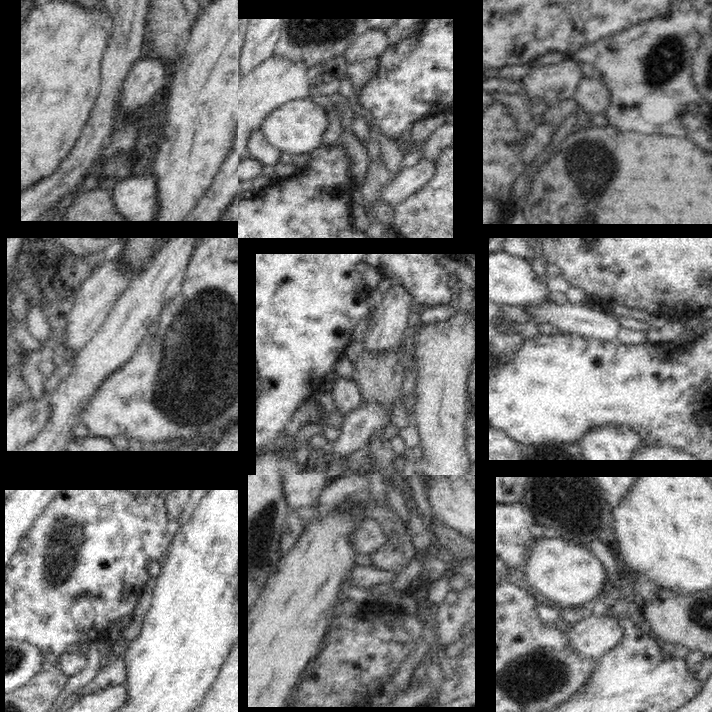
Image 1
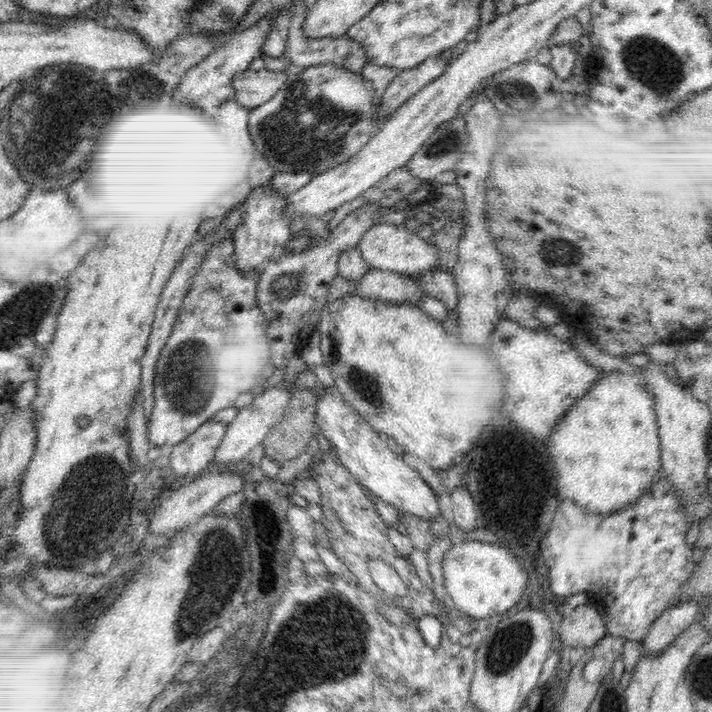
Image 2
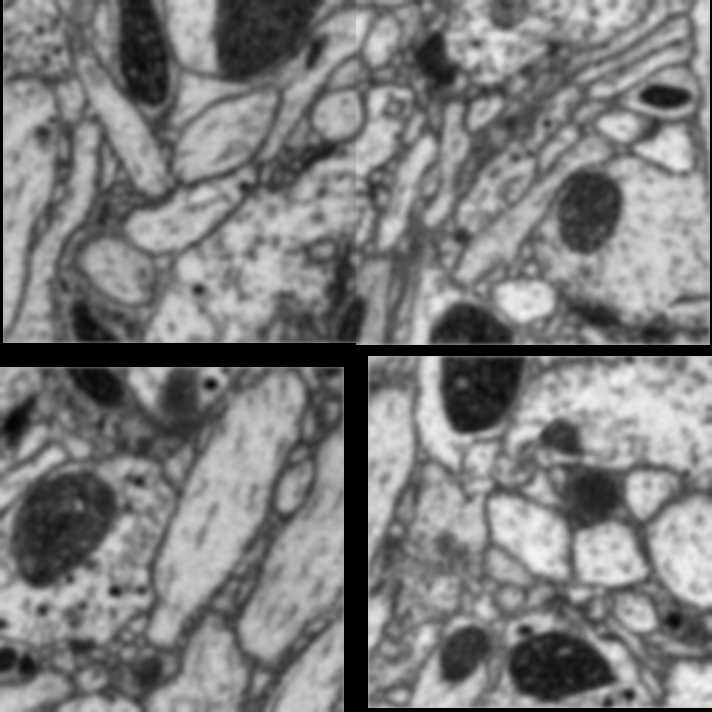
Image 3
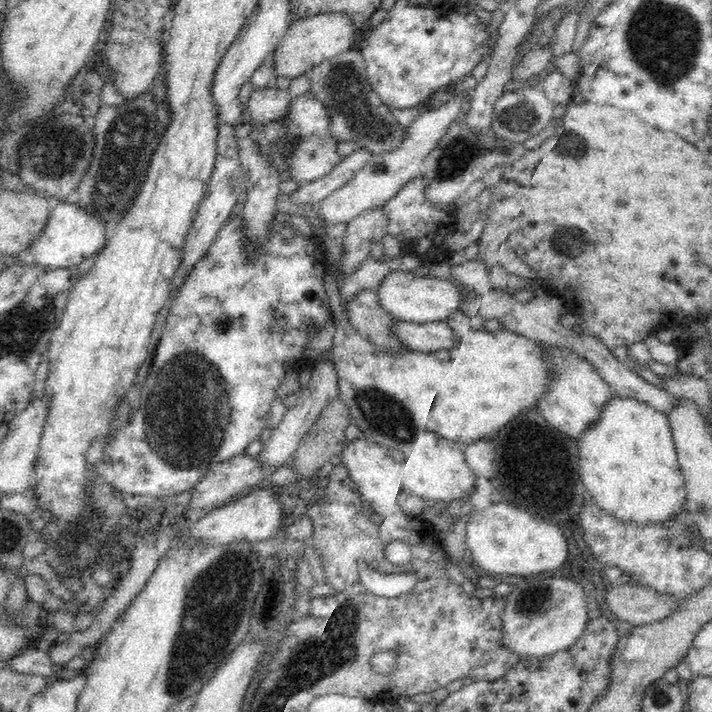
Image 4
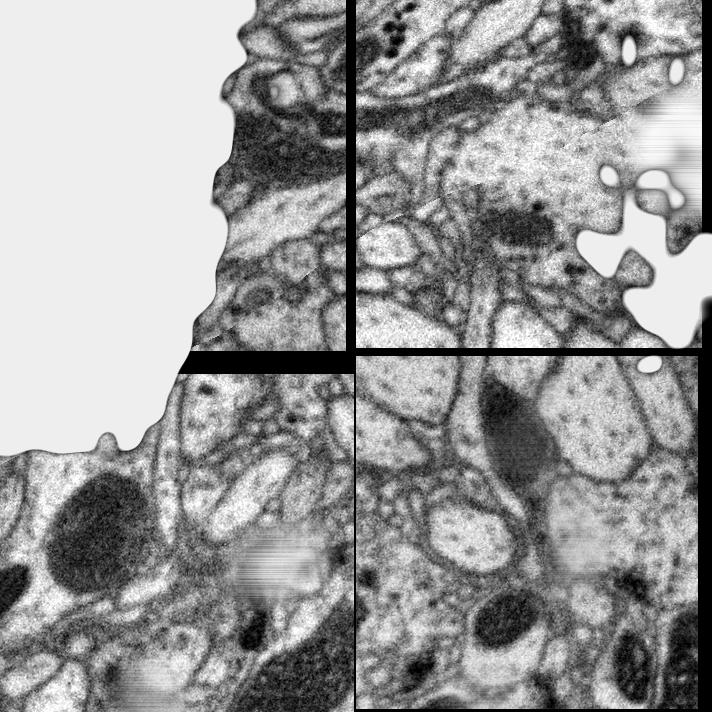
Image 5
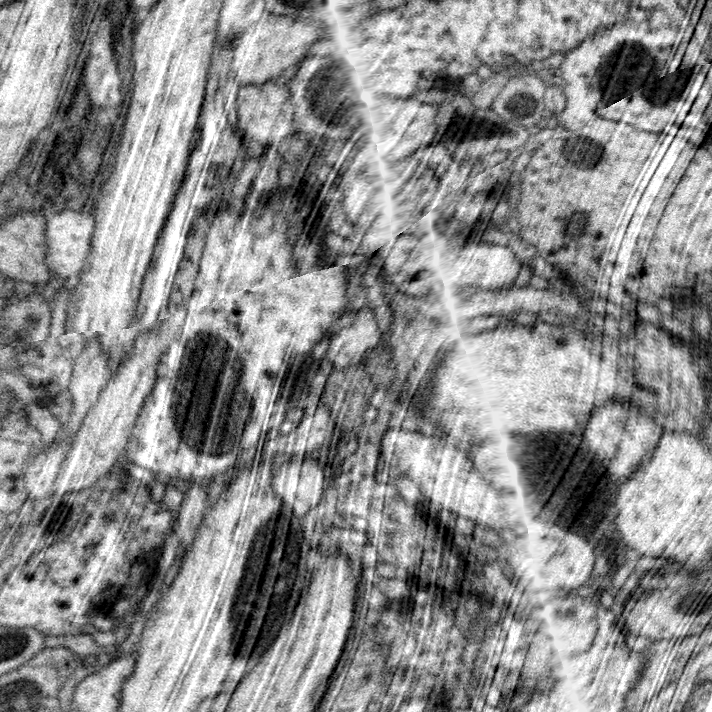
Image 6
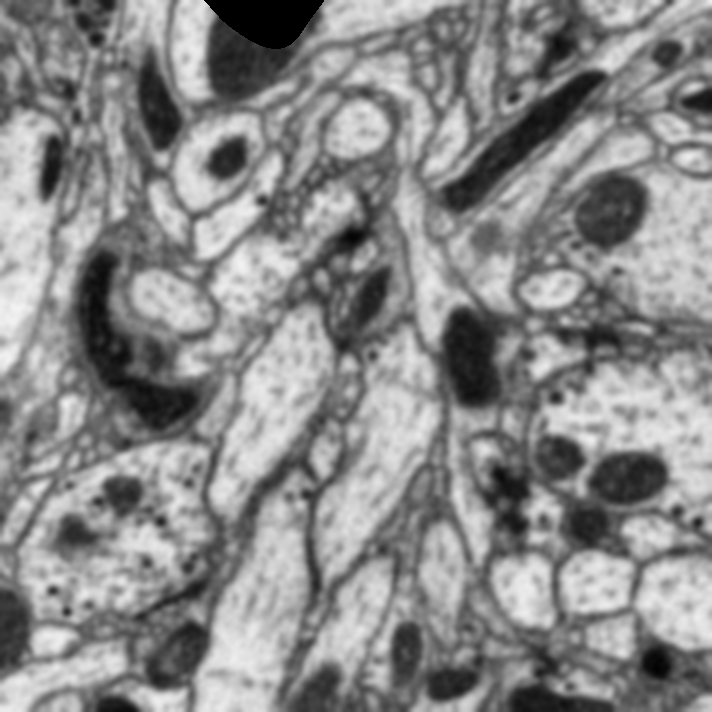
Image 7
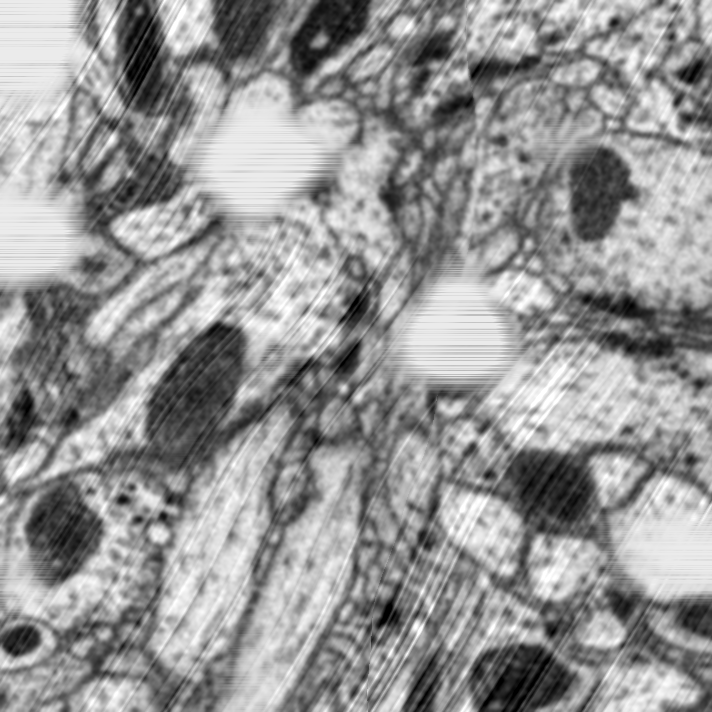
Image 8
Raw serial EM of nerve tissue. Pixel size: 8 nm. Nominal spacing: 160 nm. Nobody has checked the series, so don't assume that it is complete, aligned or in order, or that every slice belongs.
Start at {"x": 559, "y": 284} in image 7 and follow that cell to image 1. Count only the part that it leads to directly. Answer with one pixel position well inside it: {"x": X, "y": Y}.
{"x": 504, "y": 280}

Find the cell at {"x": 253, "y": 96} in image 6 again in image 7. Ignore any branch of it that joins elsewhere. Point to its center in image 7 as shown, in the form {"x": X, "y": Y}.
{"x": 362, "y": 128}

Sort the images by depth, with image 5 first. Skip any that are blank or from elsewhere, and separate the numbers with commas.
5, 2, 4, 6, 1, 8, 3, 7

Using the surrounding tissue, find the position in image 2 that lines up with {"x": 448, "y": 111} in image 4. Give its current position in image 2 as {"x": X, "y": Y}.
{"x": 459, "y": 82}

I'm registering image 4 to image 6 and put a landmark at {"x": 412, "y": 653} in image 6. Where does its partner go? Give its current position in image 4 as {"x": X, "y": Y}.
{"x": 369, "y": 640}

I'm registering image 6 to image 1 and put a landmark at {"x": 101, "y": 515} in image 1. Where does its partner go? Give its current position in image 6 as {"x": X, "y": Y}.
{"x": 133, "y": 499}

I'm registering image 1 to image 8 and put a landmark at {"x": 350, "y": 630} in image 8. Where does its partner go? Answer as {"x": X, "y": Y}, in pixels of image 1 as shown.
{"x": 364, "y": 603}

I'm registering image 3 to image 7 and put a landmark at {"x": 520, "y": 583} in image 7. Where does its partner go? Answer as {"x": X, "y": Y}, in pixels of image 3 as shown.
{"x": 552, "y": 552}

